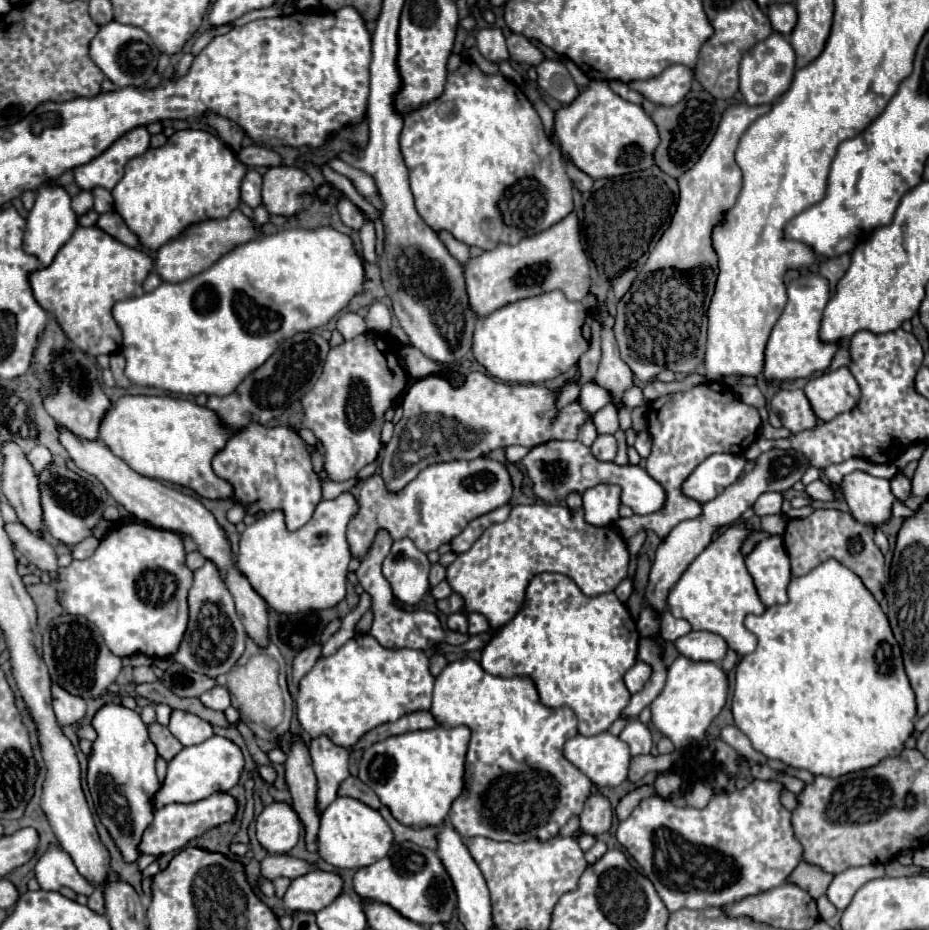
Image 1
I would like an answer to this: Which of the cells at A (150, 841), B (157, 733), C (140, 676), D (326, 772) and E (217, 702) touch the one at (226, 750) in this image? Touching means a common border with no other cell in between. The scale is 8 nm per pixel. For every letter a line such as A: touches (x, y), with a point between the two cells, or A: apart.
A: touches (190, 802)
B: touches (176, 754)
C: apart
D: apart
E: apart

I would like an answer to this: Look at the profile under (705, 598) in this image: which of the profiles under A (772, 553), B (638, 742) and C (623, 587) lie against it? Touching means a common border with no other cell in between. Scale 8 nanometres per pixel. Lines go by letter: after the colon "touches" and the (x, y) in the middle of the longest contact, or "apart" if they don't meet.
A: touches (754, 584)
B: apart
C: apart

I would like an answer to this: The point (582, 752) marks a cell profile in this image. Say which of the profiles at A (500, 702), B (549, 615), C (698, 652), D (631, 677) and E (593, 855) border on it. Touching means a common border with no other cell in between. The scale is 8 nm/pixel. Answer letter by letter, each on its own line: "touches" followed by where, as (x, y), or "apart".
A: touches (572, 763)
B: touches (592, 735)
C: apart
D: apart
E: apart

